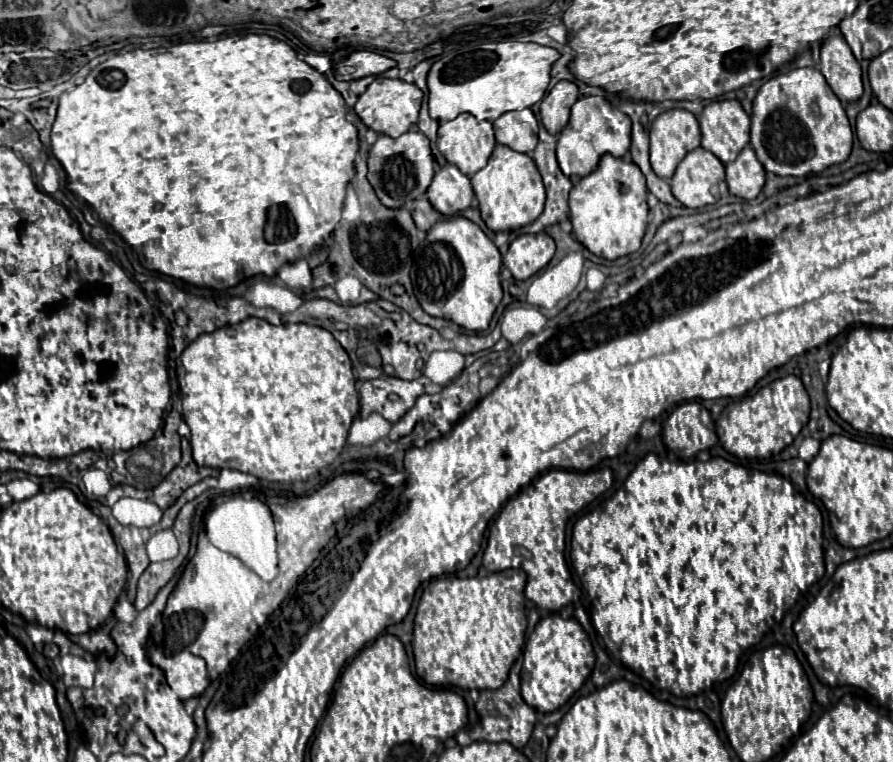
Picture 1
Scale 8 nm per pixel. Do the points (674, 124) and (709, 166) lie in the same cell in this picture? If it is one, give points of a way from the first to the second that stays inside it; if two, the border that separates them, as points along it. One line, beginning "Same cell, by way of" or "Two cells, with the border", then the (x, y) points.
Two cells, with the border (669, 180), (676, 172), (680, 161), (690, 151), (694, 151), (694, 149), (701, 146)

